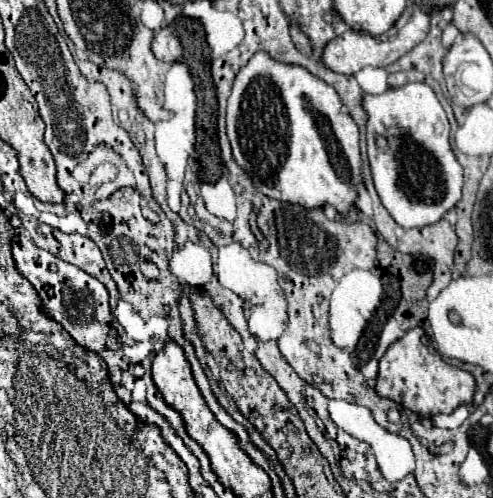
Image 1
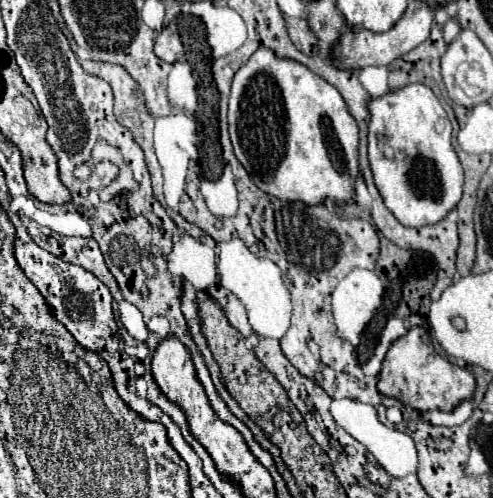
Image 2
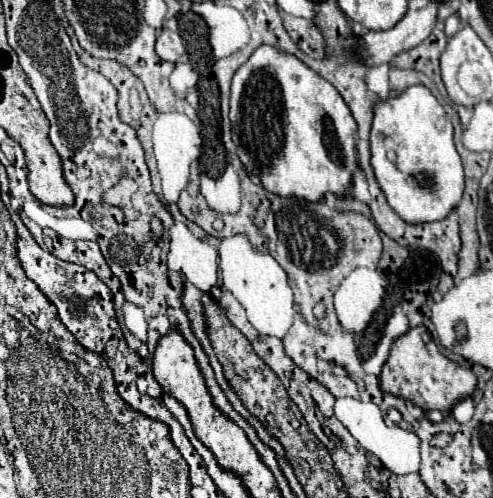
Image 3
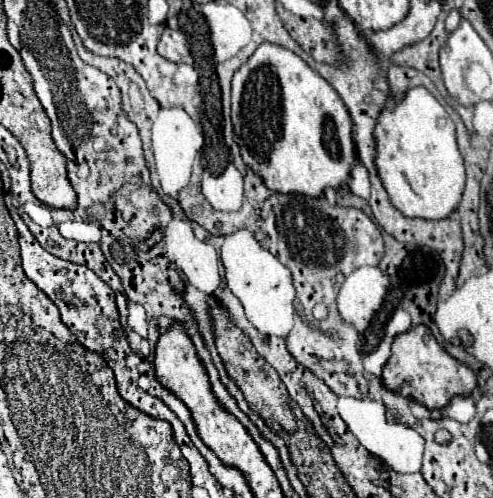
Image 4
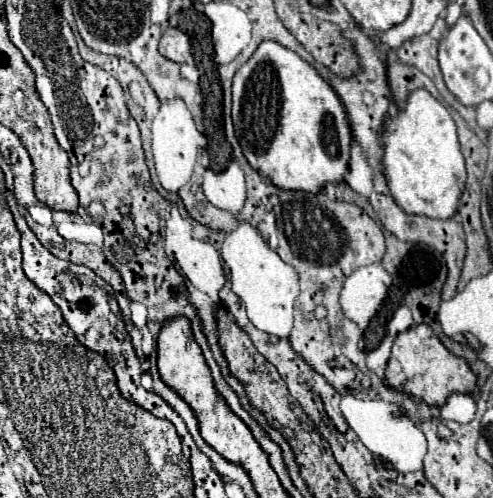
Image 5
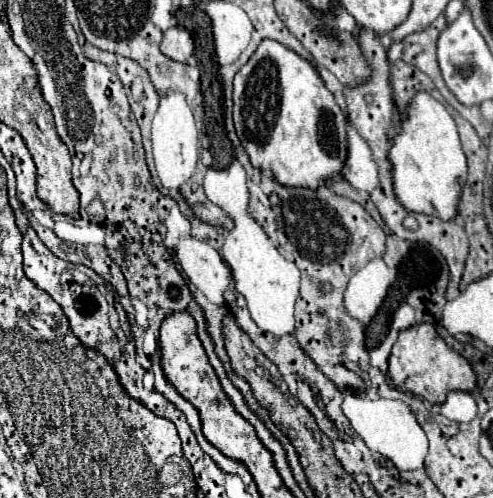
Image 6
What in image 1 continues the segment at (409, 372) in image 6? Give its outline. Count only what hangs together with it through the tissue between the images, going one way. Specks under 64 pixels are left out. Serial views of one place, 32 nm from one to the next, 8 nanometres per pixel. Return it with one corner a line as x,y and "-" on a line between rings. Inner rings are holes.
412,328
382,356
376,378
376,394
394,400
412,414
432,418
436,414
452,414
460,404
470,404
474,396
474,376
446,364
432,348
426,332
422,328

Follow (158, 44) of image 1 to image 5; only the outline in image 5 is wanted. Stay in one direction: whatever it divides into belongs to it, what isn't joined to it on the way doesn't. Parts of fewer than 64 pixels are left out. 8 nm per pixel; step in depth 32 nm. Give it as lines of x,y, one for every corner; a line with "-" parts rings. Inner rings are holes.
168,28
164,34
162,34
162,40
160,40
160,54
166,56
168,60
172,62
186,62
188,56
190,56
190,40
188,36
178,30
178,28

